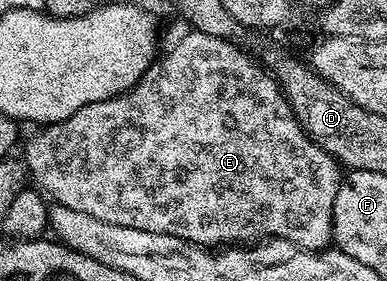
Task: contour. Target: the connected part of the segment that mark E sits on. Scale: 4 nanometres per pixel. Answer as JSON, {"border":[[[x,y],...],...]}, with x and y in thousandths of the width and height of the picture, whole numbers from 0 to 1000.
{"border":[[[501,107],[486,117],[486,128],[468,132],[434,178],[432,199],[413,196],[331,327],[279,356],[222,370],[178,420],[103,452],[93,466],[101,473],[70,512],[65,594],[78,637],[93,641],[88,651],[140,722],[178,733],[178,747],[209,747],[220,762],[240,762],[240,776],[261,776],[261,790],[282,790],[292,804],[333,804],[344,819],[447,833],[457,847],[486,854],[491,868],[512,868],[548,890],[568,875],[646,875],[703,847],[744,854],[770,883],[793,886],[796,897],[842,886],[860,854],[855,794],[860,719],[871,705],[881,637],[879,587],[829,520],[804,502],[804,488],[783,466],[783,452],[752,402],[747,363],[721,324],[721,299],[711,288],[711,274],[646,185],[630,185],[618,160],[550,121]]]}

